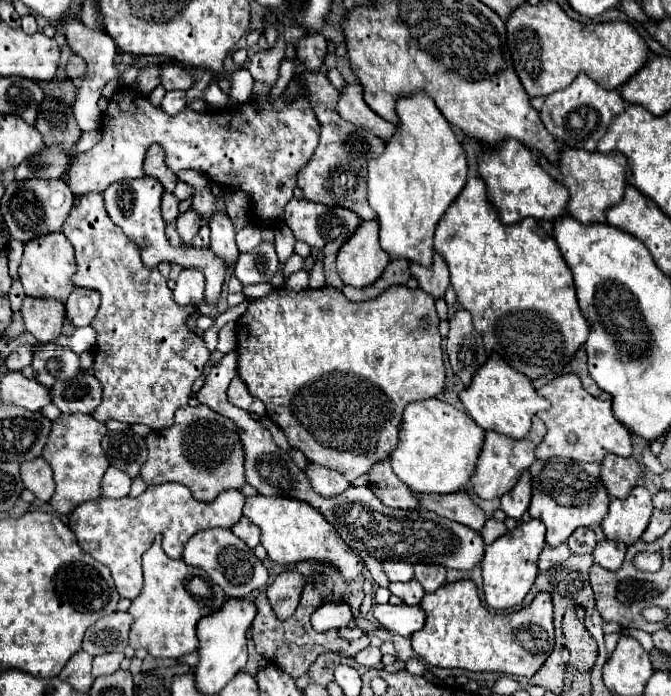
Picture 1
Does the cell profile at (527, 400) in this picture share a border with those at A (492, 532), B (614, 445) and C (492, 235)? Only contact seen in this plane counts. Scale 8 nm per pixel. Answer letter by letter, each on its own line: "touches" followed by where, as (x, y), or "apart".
A: apart
B: touches (543, 397)
C: touches (510, 365)

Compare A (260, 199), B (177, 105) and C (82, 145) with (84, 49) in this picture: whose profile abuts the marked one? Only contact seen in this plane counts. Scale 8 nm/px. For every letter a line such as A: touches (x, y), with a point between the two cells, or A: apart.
A: touches (101, 122)
B: apart
C: touches (91, 130)

